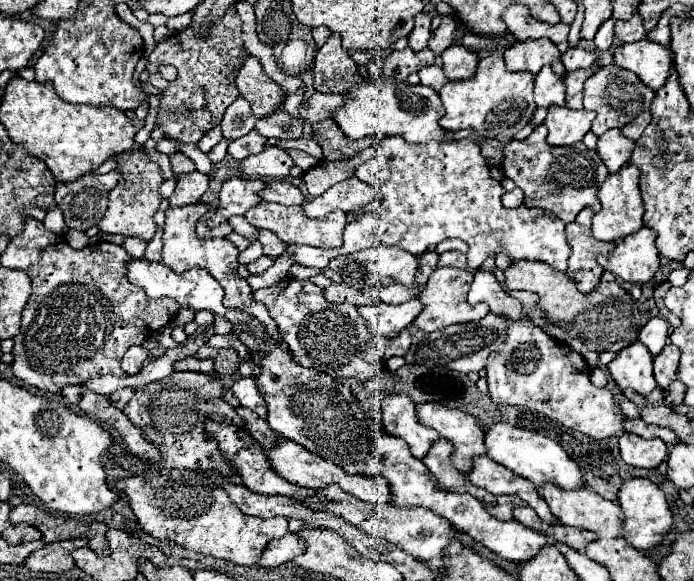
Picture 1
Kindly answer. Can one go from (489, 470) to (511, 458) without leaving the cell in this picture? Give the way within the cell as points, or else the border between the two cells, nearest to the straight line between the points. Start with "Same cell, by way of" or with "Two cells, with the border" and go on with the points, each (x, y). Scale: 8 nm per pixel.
Two cells, with the border (485, 454), (493, 459), (493, 461), (513, 471), (515, 475), (529, 479), (538, 488)

